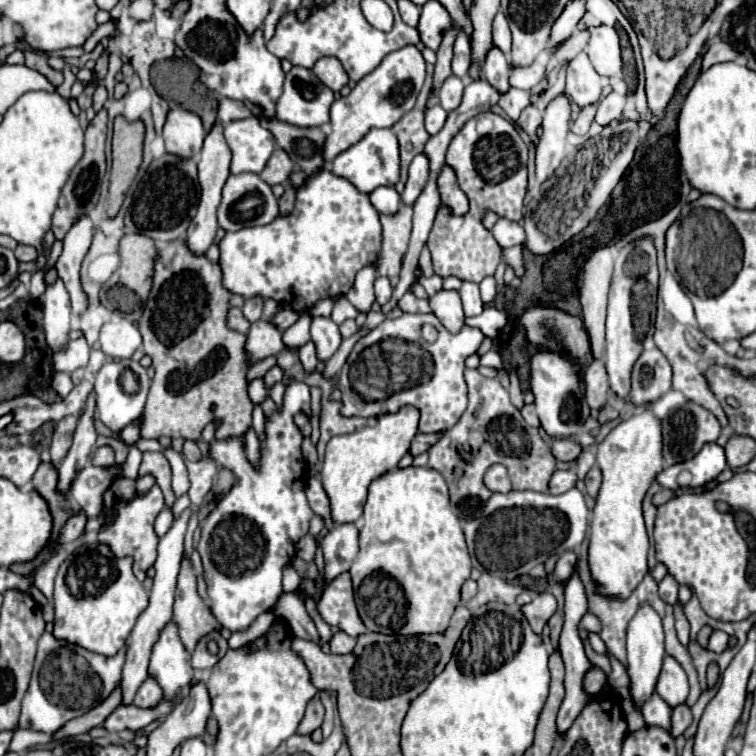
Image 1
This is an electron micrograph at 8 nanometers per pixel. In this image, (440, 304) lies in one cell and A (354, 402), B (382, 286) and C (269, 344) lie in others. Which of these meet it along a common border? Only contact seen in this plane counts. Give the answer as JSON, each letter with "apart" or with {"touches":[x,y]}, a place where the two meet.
{"A":{"touches":[443,325]},"B":"apart","C":"apart"}

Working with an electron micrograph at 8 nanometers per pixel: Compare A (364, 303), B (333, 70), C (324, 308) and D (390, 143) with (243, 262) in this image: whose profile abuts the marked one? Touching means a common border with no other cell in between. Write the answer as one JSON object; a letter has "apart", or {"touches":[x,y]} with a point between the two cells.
{"A":{"touches":[355,276]},"B":"apart","C":{"touches":[320,300]},"D":{"touches":[347,180]}}

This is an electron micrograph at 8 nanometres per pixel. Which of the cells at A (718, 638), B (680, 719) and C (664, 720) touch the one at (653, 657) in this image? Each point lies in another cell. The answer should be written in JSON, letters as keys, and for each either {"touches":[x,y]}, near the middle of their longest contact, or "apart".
{"A":"apart","B":"apart","C":{"touches":[646,700]}}

